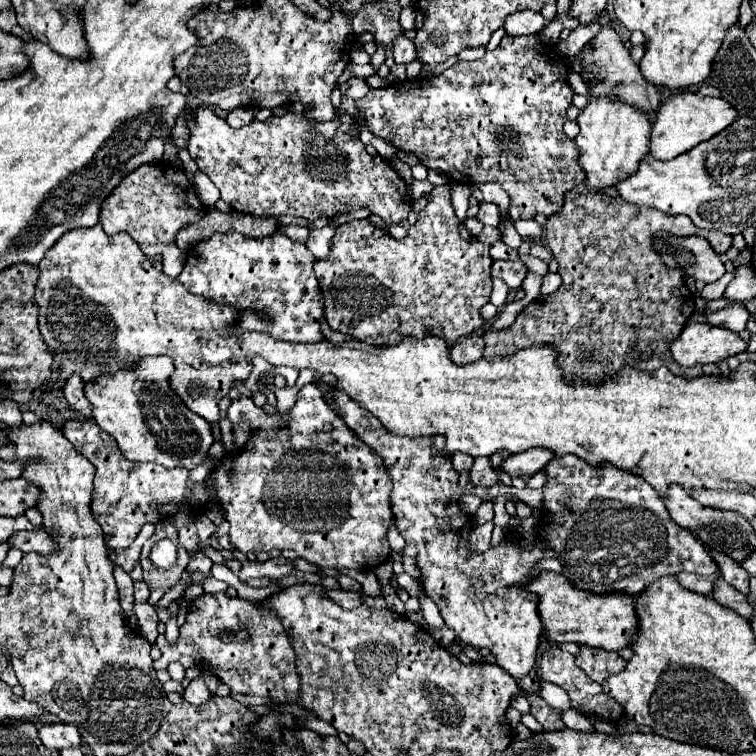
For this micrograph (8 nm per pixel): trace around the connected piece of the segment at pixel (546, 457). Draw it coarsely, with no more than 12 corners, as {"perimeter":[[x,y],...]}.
{"perimeter":[[547,448],[513,454],[503,468],[515,476],[533,476],[555,458]]}

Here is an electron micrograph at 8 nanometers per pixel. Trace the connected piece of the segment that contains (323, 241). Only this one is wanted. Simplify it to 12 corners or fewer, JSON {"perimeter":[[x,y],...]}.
{"perimeter":[[331,226],[311,230],[307,246],[317,260],[329,256]]}

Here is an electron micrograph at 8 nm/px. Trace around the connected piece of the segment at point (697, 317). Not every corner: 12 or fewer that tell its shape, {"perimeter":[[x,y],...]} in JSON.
{"perimeter":[[693,312],[669,350],[681,366],[721,362],[747,342]]}

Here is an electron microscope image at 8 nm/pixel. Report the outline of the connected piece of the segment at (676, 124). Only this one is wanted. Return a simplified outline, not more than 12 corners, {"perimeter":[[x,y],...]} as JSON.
{"perimeter":[[671,94],[651,156],[671,160],[737,118],[723,98]]}

